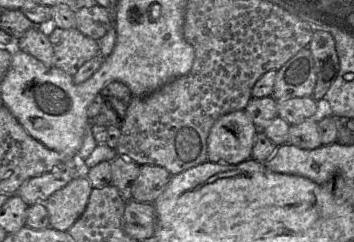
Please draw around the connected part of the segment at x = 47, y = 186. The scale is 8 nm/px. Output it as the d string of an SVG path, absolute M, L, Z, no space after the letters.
M80 159L79 170L51 171L40 176L30 178L24 182L16 194L28 205L45 202L54 192L66 186L77 177L86 177L87 168L84 160Z

